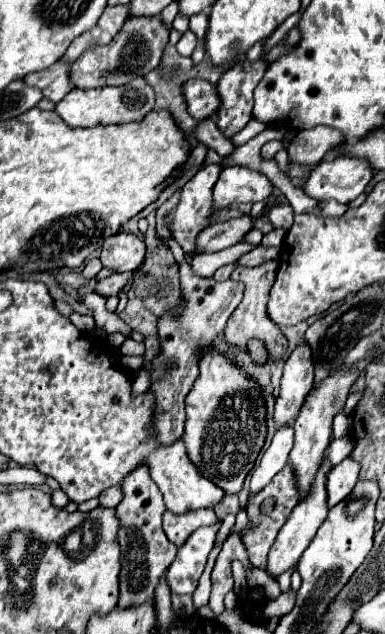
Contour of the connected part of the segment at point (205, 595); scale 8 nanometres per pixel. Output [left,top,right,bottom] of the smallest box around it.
[193,543,223,615]

